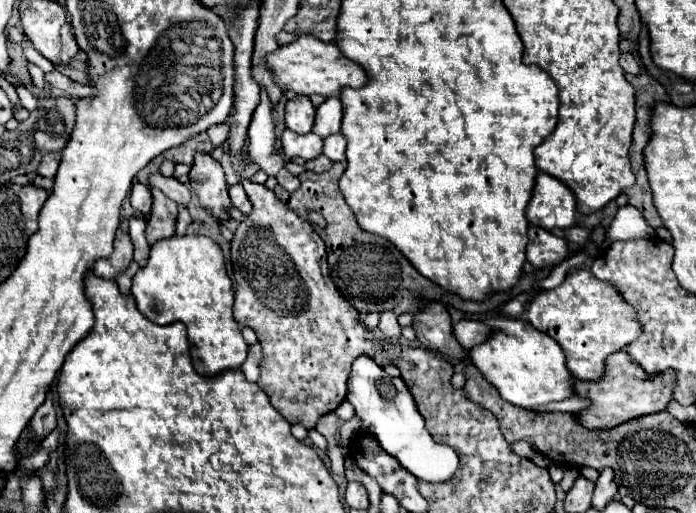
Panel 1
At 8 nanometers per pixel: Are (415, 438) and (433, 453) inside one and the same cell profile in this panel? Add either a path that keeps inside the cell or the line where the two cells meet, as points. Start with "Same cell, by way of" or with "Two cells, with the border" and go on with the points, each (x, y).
Same cell, by way of (423, 448)

